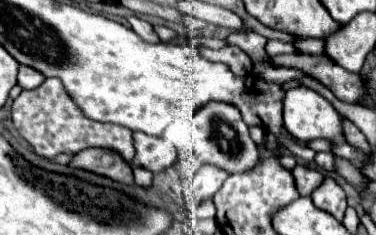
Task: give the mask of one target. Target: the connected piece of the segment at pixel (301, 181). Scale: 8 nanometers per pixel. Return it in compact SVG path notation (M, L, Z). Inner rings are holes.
M298 164L294 170L292 170L292 176L296 180L296 186L298 186L298 192L300 196L310 196L312 190L316 186L320 186L320 182L324 180L322 172L314 170L314 168L308 168L308 166L302 166Z

